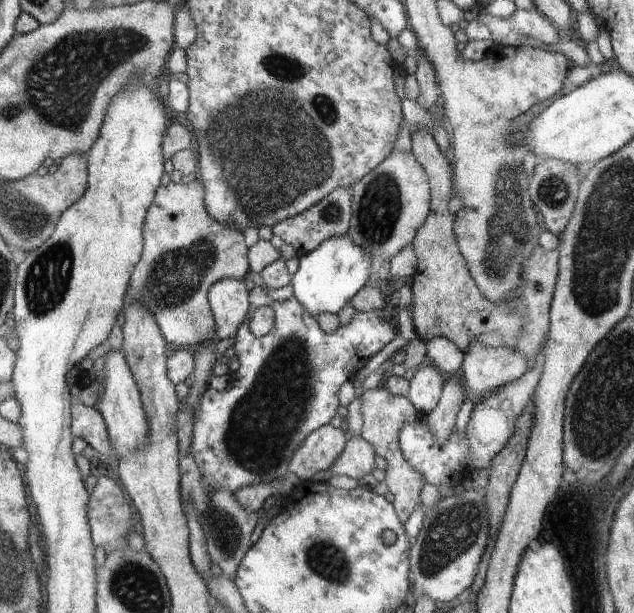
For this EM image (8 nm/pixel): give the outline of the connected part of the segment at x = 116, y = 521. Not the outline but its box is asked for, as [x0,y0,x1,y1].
[87,475,134,555]

